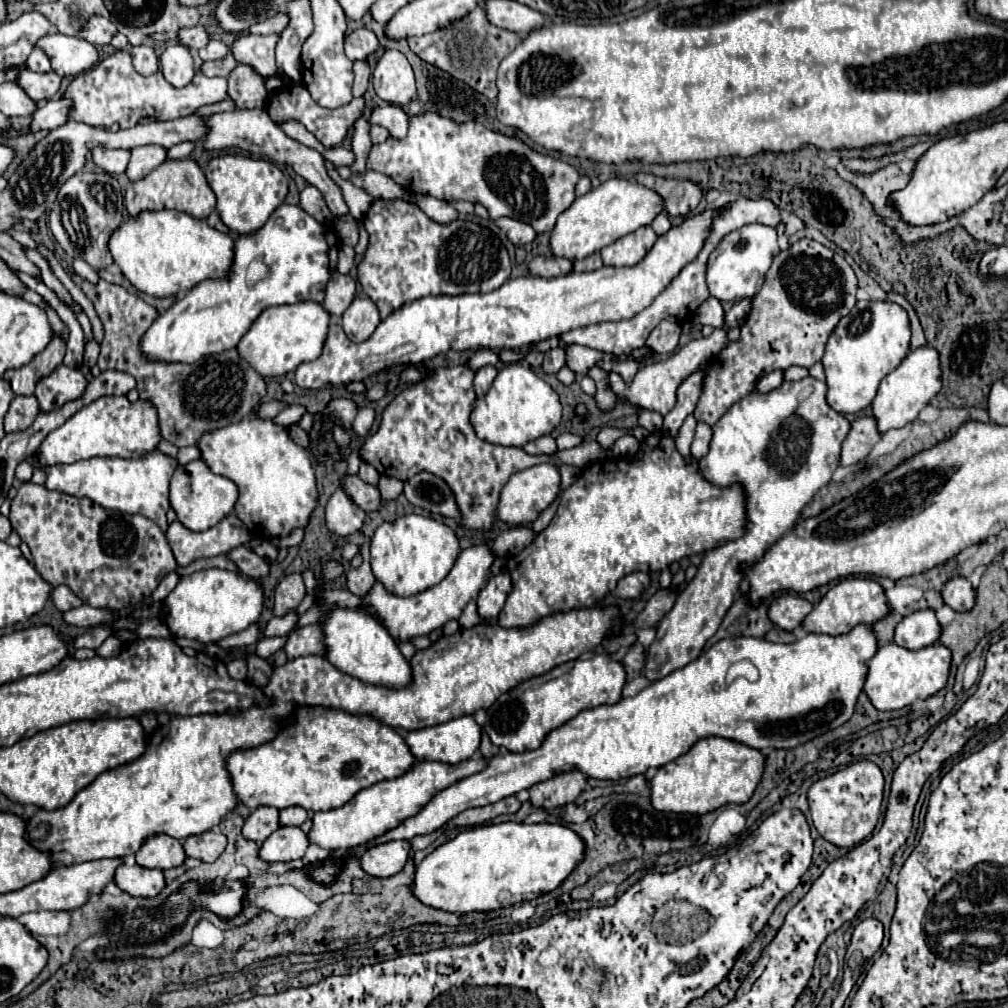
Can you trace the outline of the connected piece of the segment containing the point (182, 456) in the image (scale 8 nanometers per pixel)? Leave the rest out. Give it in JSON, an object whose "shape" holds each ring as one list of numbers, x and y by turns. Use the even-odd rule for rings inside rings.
{"shape":[[191,445,191,447,187,447,187,449,179,449,177,461,179,461,181,465,187,465,189,461,195,461,199,455,201,455,201,453,199,453,199,447,197,447,197,445]]}

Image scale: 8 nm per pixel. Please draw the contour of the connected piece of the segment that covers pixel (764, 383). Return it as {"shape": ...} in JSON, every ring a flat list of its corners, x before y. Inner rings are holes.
{"shape":[[771,371,769,375,765,375,759,383,757,383,757,391,759,393,769,393,773,389,777,389,783,383,783,371]]}

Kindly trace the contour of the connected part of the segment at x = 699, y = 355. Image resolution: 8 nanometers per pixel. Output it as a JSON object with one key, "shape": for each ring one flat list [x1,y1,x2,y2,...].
{"shape":[[713,329,713,333,709,337,701,337,701,339,695,339,691,343,687,343,679,353,675,353,669,359,645,363,645,367,637,371,637,375,635,375,635,379,633,379,631,385,625,385,625,381,621,379,621,375,609,373,609,385,611,385,611,389,613,389,615,395,627,397,629,403,633,403,633,405,637,405,641,409,649,409,649,411,657,411,661,415,667,415,675,407,675,401,677,401,675,395,677,395,679,383,687,375,691,375,693,371,697,371,703,361,709,361,711,357,715,357,715,353,719,353,727,345,729,345,727,331,725,329]]}

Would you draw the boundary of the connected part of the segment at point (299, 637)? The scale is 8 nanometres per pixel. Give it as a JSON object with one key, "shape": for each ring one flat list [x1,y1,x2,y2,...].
{"shape":[[321,621,313,623,313,625,299,627,299,629,293,629,291,635,287,637,287,643,285,643,283,651,287,653,287,659,305,657,305,655,323,655,325,645,323,645]]}

